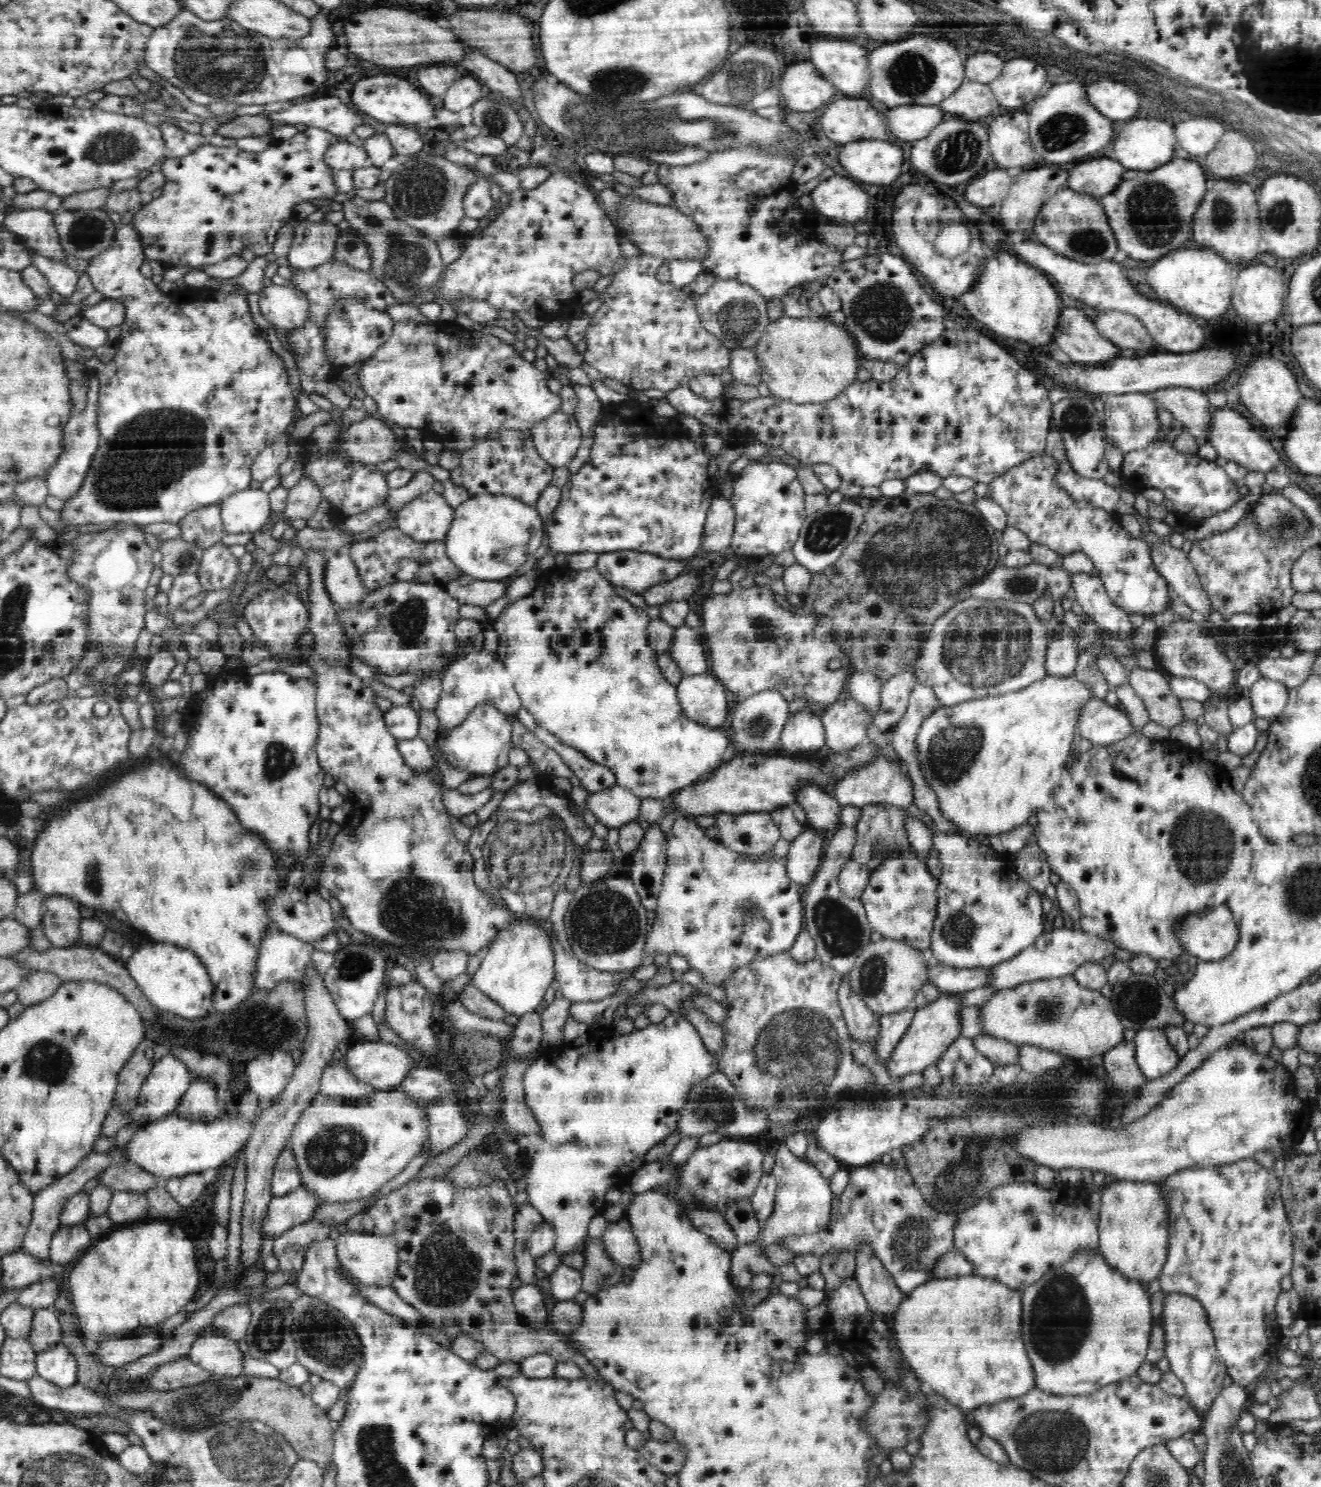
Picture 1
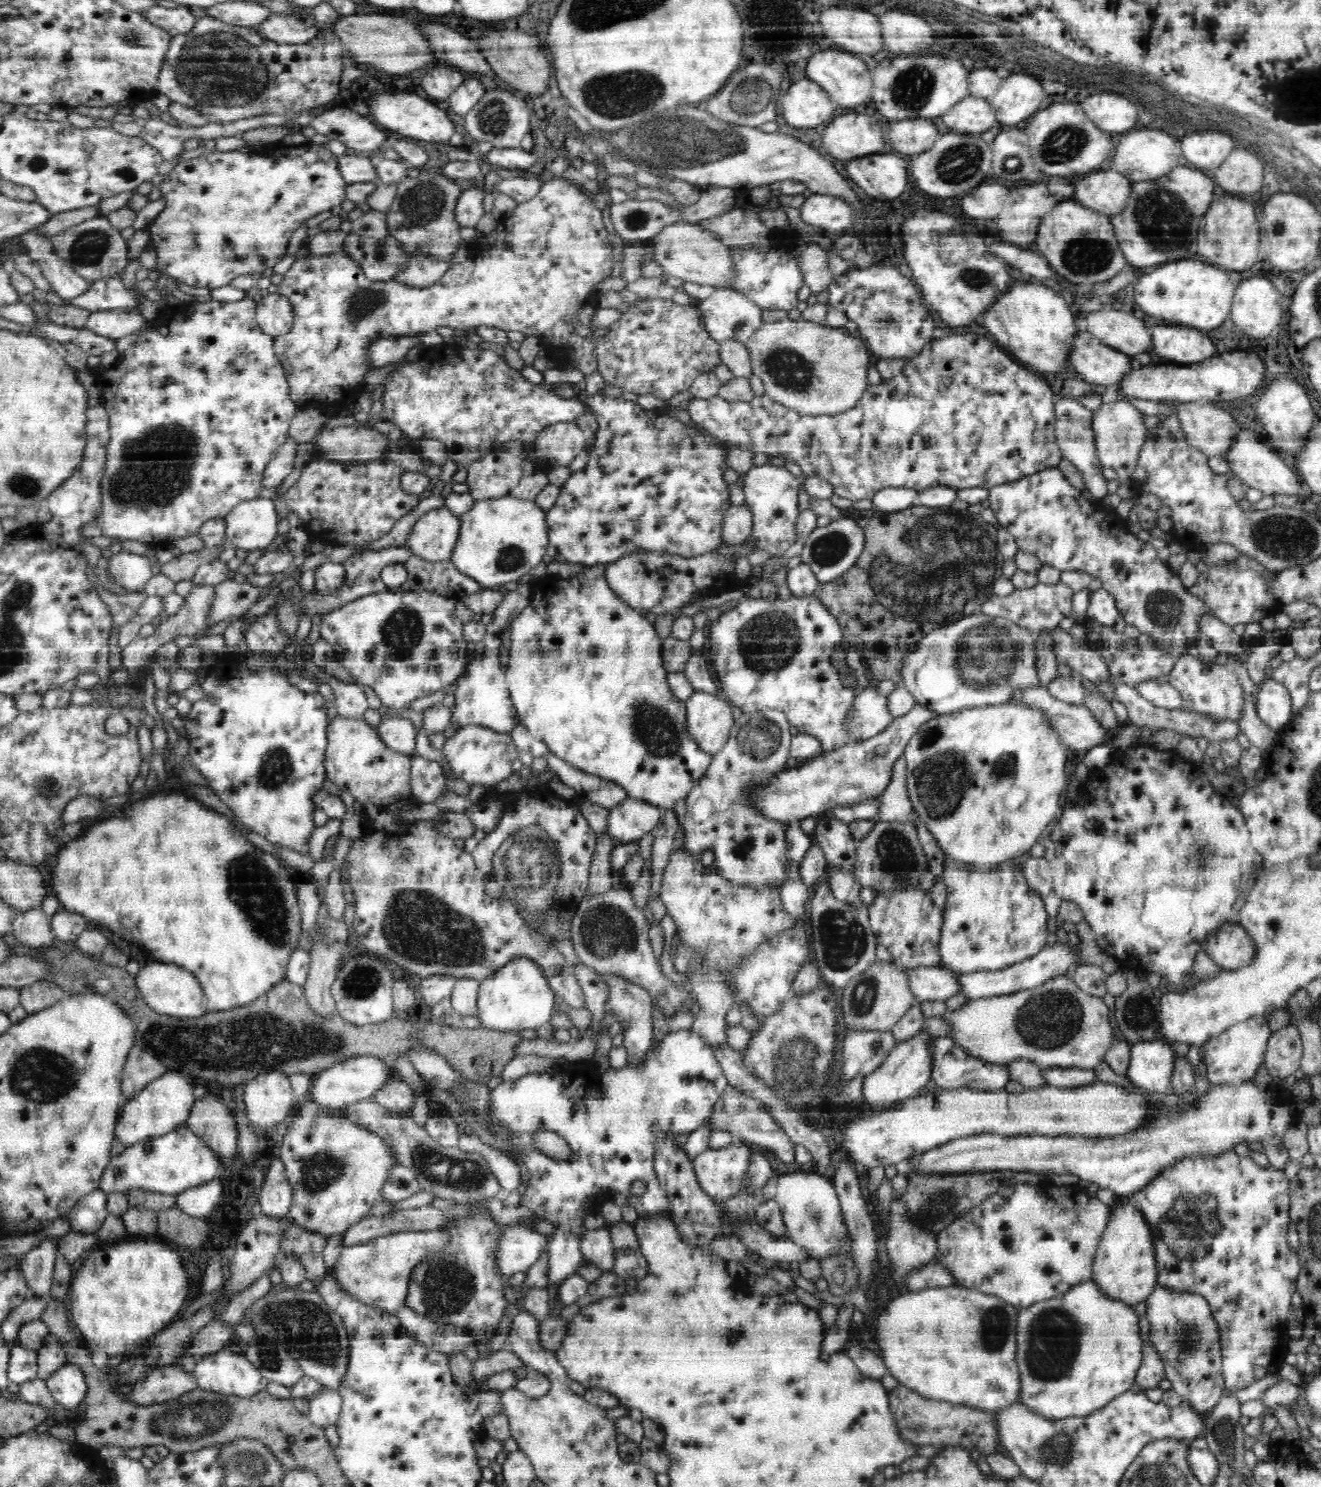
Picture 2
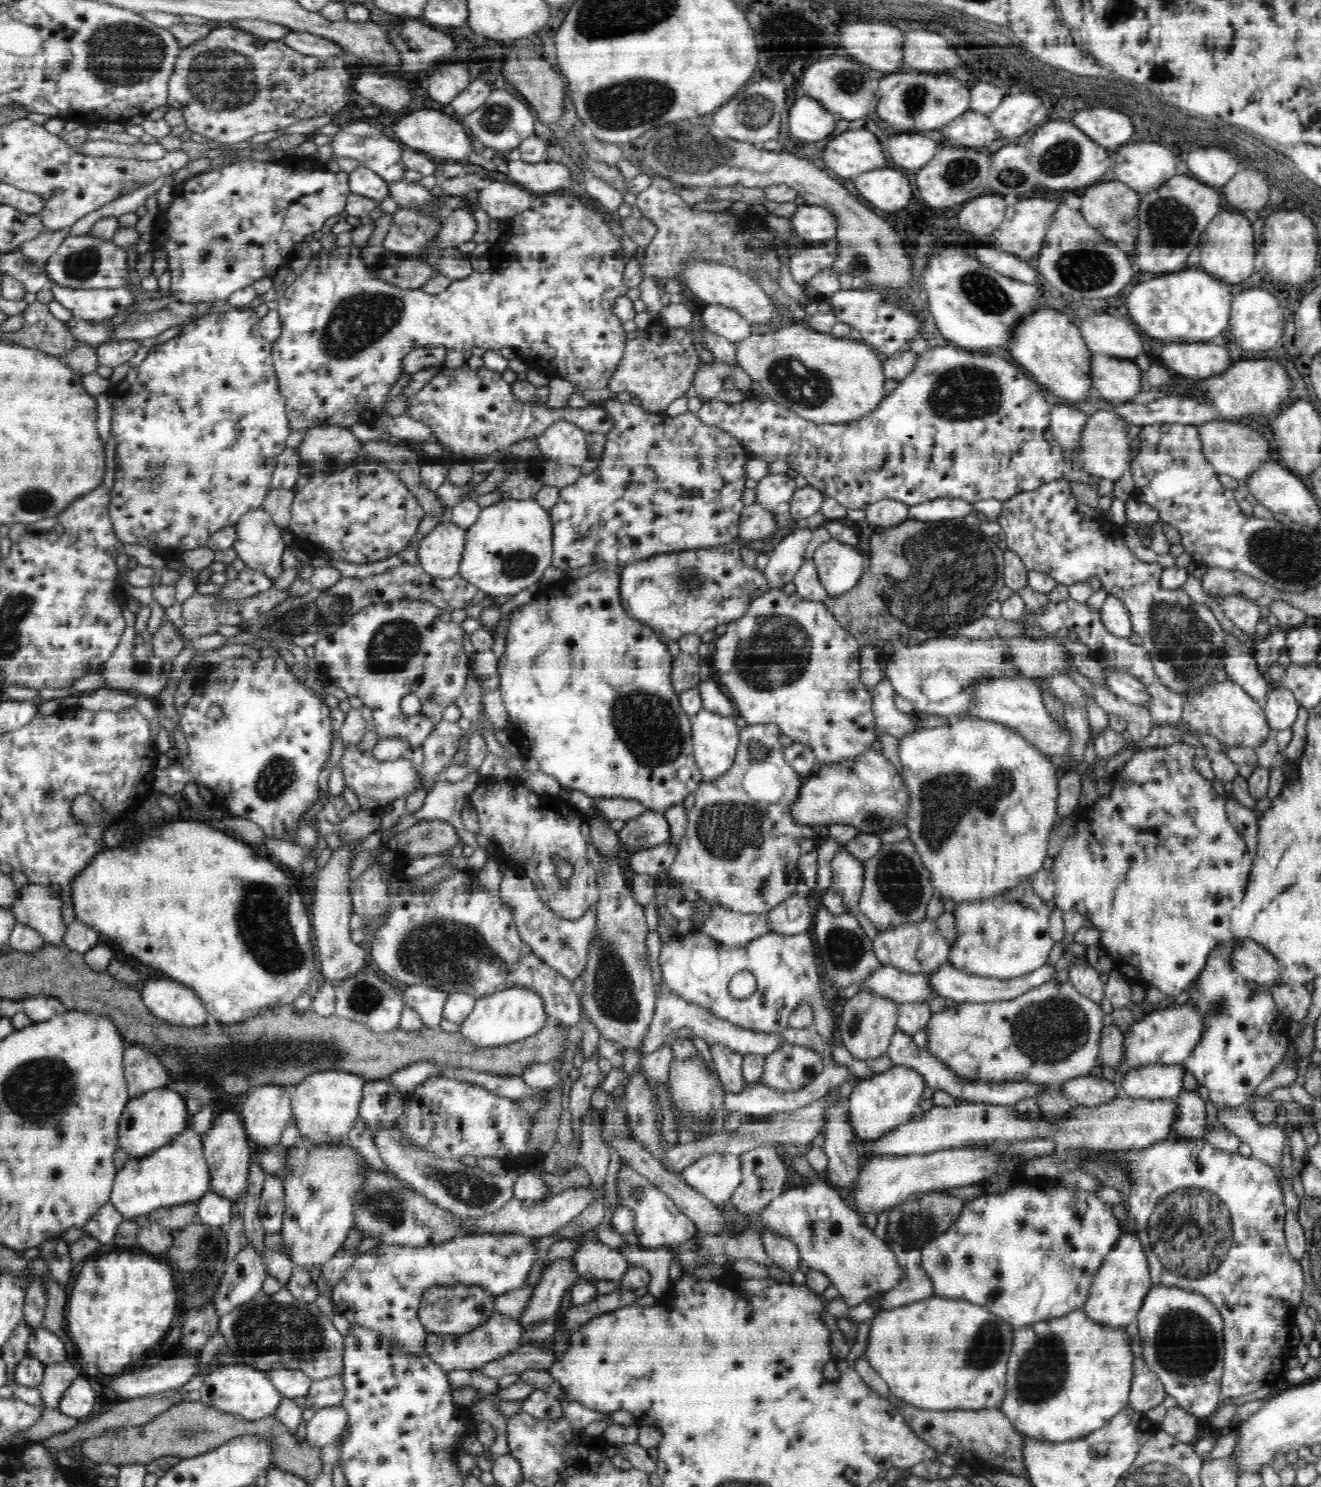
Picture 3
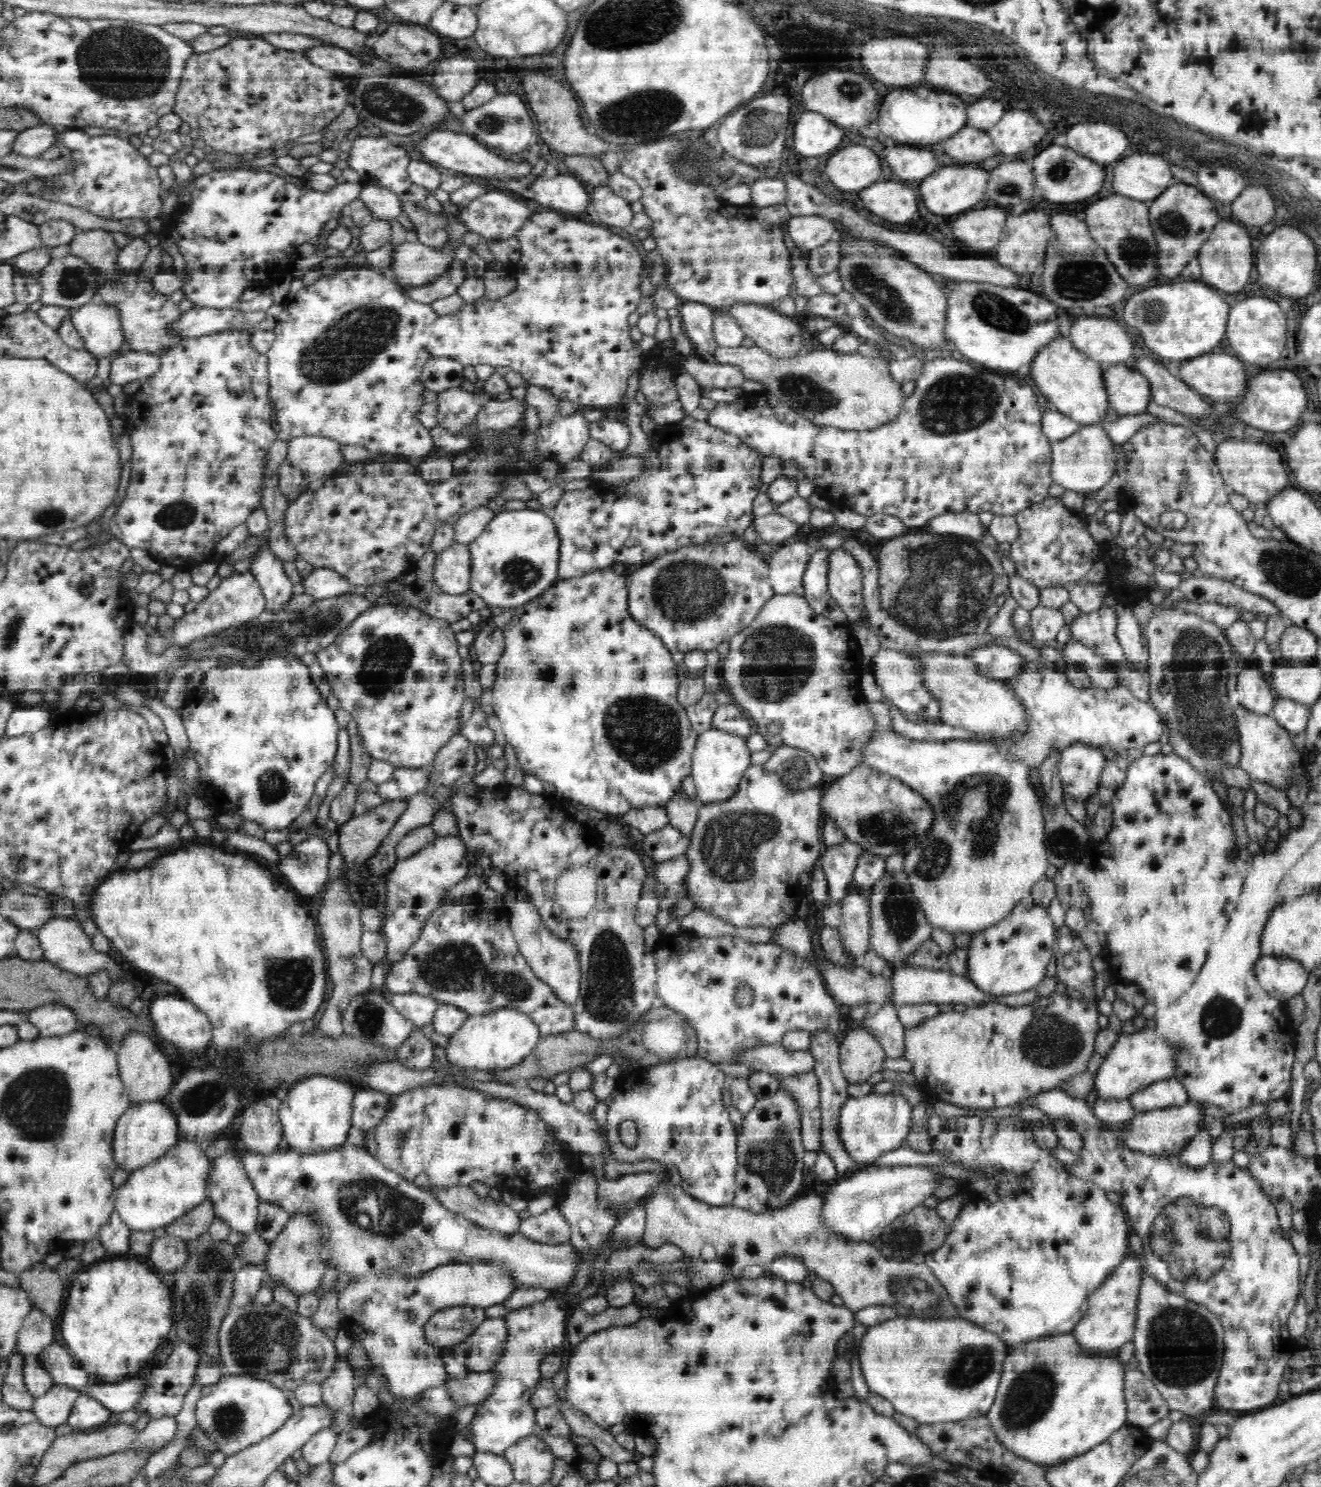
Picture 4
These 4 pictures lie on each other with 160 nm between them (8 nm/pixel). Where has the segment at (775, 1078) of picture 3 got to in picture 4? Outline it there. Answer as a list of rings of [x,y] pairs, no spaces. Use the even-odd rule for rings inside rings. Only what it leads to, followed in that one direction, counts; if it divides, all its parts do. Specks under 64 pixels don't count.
[[[814,1072],[786,1076],[779,1088],[792,1095],[800,1114],[801,1138],[804,1150],[820,1153],[822,1141],[822,1113],[820,1110],[819,1078]]]

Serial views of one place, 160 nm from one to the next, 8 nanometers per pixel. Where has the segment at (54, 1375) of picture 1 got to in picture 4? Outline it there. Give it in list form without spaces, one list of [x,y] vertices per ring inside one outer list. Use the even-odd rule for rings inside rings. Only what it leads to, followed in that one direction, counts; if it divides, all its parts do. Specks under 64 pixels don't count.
[[[81,1391],[73,1402],[67,1423],[72,1426],[73,1431],[90,1432],[111,1424],[112,1415],[110,1413],[102,1403]]]

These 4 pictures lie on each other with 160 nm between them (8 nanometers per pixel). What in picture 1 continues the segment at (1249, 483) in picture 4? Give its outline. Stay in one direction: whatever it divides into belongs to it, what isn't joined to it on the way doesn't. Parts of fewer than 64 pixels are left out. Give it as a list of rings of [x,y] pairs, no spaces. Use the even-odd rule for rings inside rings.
[[[1168,388],[1155,390],[1152,396],[1162,404],[1162,408],[1172,413],[1176,421],[1182,422],[1183,429],[1196,440],[1208,441],[1214,408],[1210,407],[1206,394],[1194,389]]]

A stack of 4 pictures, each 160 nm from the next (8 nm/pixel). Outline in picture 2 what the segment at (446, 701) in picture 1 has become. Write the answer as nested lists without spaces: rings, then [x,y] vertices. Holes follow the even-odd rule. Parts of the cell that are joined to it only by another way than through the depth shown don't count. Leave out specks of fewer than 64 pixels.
[[[499,654],[484,655],[480,660],[472,660],[464,669],[464,676],[459,678],[454,691],[454,708],[451,709],[450,725],[482,726],[498,733],[510,733],[518,724],[512,697],[508,693],[505,670],[500,664]]]

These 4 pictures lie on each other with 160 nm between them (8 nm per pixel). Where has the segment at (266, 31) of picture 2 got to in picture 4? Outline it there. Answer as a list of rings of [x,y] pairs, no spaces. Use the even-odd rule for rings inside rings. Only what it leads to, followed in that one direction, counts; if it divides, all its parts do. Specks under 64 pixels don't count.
[[[332,45],[317,46],[302,53],[312,64],[339,76],[358,77],[358,70],[364,64],[358,56],[352,56],[348,51]]]

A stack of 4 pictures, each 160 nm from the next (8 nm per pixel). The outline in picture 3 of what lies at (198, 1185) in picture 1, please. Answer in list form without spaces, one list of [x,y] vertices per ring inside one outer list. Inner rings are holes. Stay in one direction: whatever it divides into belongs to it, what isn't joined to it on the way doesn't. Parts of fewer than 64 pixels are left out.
[[[212,1190],[197,1200],[197,1220],[202,1224],[226,1229],[230,1223],[233,1202],[228,1198],[221,1198]]]

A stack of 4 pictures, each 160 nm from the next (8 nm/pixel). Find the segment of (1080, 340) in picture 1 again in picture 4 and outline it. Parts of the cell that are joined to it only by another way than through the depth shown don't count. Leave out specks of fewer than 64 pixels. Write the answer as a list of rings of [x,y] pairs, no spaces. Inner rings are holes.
[[[1116,363],[1104,366],[1103,380],[1108,387],[1110,410],[1118,413],[1118,417],[1146,414],[1151,384],[1140,371],[1128,368],[1124,363]]]

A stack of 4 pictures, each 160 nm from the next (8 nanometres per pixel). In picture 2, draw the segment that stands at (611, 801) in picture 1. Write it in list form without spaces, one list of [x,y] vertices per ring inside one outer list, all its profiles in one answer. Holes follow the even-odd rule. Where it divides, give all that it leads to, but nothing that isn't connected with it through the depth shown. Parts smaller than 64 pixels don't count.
[[[626,797],[625,801],[609,810],[607,832],[619,843],[640,840],[659,825],[665,809]]]

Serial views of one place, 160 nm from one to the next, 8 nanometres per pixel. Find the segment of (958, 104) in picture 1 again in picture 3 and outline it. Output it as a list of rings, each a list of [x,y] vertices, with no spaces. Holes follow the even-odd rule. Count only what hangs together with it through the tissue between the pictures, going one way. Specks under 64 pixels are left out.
[[[974,110],[960,114],[950,125],[942,129],[946,143],[955,148],[988,147],[999,138],[989,116],[983,116]]]

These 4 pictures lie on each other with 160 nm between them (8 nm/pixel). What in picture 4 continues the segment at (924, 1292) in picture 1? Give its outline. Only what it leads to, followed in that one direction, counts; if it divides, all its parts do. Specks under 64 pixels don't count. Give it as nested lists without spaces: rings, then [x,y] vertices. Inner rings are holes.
[[[902,1317],[867,1328],[858,1346],[859,1362],[868,1388],[894,1405],[894,1410],[922,1425],[962,1421],[987,1414],[995,1401],[1004,1360],[1009,1347],[996,1334],[964,1318]]]

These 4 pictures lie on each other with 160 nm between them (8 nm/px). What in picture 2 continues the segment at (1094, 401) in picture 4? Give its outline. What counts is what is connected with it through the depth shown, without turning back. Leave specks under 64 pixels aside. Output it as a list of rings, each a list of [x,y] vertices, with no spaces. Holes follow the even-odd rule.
[[[1014,279],[1011,285],[985,310],[982,324],[990,336],[1010,352],[1014,359],[1024,360],[1040,372],[1066,370],[1066,356],[1074,348],[1075,334],[1079,332],[1074,323],[1074,307],[1067,296],[1058,296],[1046,286],[1024,279]]]

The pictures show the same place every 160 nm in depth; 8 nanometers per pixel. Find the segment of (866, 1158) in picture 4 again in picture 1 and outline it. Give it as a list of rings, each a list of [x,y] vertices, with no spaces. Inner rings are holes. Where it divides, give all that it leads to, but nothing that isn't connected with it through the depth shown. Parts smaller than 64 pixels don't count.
[[[940,993],[938,998],[923,1008],[915,1008],[915,1013],[904,1036],[896,1044],[893,1054],[888,1062],[890,1078],[904,1078],[912,1072],[922,1074],[922,1072],[936,1065],[944,1055],[944,1051],[958,1038],[962,1032],[960,1023],[960,1012],[964,1006],[960,1001],[960,994]]]

